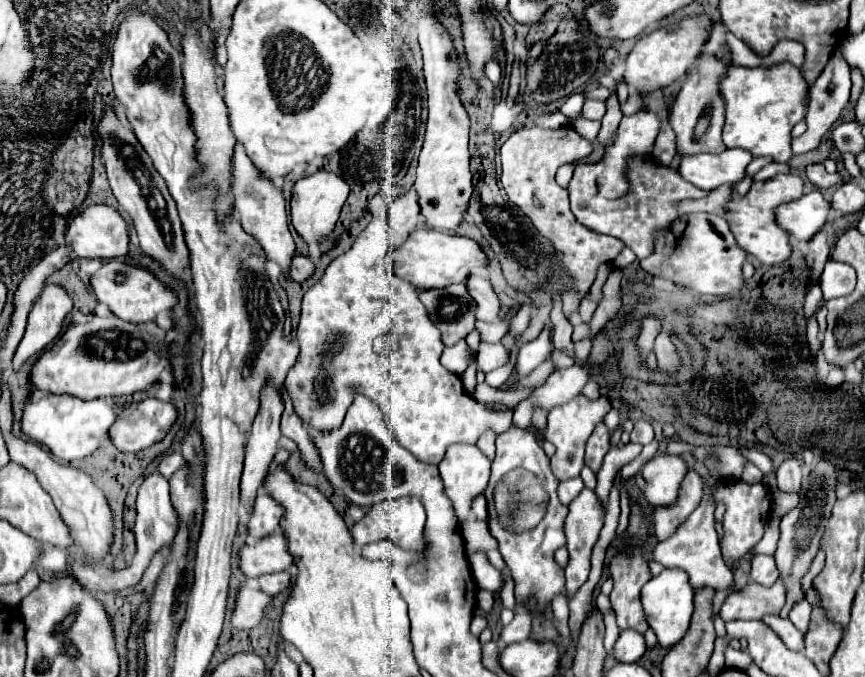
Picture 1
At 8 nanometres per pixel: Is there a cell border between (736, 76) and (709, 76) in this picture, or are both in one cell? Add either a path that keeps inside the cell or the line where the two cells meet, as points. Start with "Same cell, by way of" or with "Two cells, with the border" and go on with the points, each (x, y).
Two cells, with the border (713, 53), (718, 60), (724, 62), (727, 66), (727, 72), (723, 78), (719, 79), (718, 84), (725, 104)

